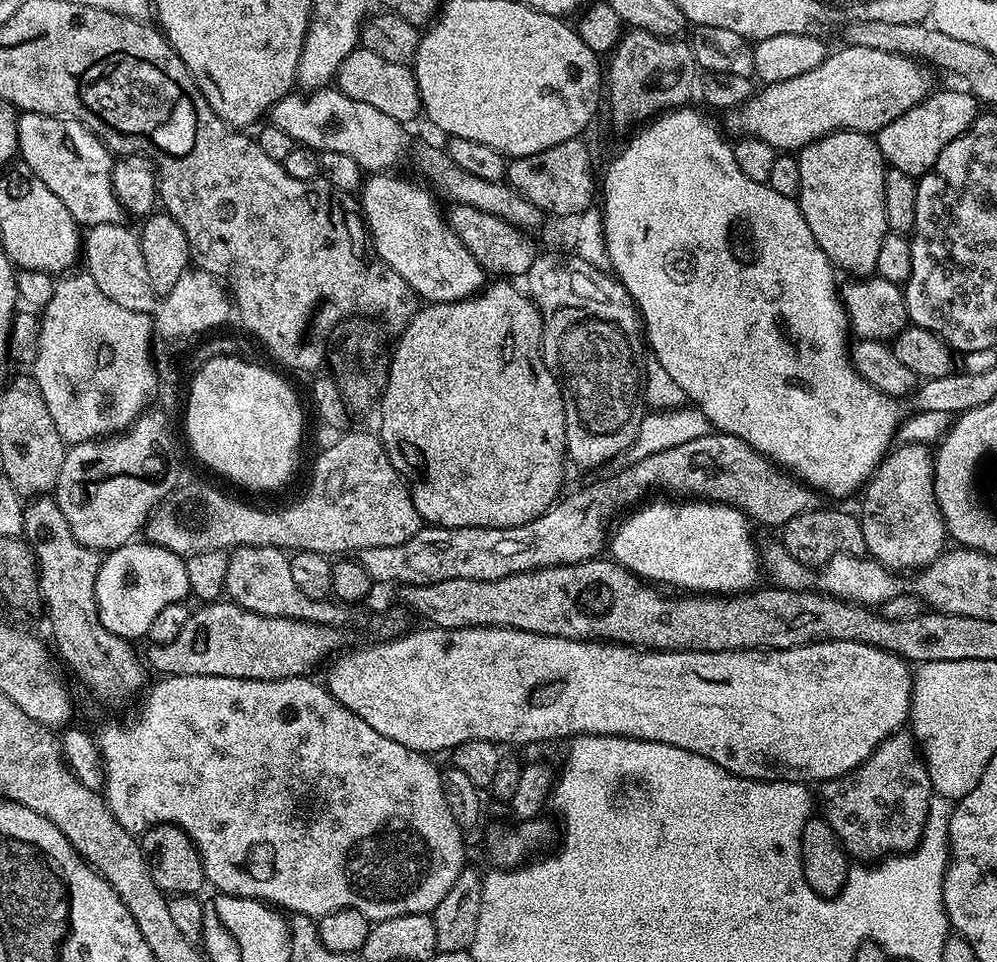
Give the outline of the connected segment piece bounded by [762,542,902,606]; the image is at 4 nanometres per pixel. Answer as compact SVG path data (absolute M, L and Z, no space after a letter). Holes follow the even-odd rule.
M776 542L762 552L762 560L772 571L771 583L777 588L789 588L795 592L803 592L811 589L813 585L823 595L832 596L836 600L845 600L851 604L862 604L865 606L879 606L890 602L890 598L901 595L901 577L892 572L886 566L882 566L878 561L869 558L867 555L851 556L850 554L834 554L819 569L820 572L815 576L813 569L809 565L798 562L784 548L783 543ZM816 580L816 584L814 583Z

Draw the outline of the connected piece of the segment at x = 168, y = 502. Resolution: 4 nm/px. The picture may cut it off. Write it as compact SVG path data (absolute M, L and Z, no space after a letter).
M352 431L337 435L340 437L317 458L316 465L312 468L312 485L297 504L280 508L277 512L267 512L264 508L243 504L208 484L184 482L162 500L148 517L147 543L157 544L185 558L213 550L235 550L250 546L320 552L323 556L332 558L337 554L359 554L363 548L398 546L414 538L414 534L418 534L422 527L420 514L414 506L407 484L398 474L398 470L394 470L384 445L380 443L379 435L372 433L371 436L368 432Z

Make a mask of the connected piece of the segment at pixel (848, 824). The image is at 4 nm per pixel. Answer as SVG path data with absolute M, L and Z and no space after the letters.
M911 731L888 736L854 770L819 785L818 812L840 839L840 845L856 862L913 852L920 844L922 830L933 798L932 783Z

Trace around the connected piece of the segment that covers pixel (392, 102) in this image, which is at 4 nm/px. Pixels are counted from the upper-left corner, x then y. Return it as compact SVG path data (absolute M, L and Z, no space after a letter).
M357 46L338 66L335 87L340 89L346 98L354 98L354 102L370 102L382 114L390 114L399 124L407 125L417 115L421 115L420 95L416 86L416 76L411 67L398 62L386 62L386 58L378 58L378 54L370 54L370 50Z

